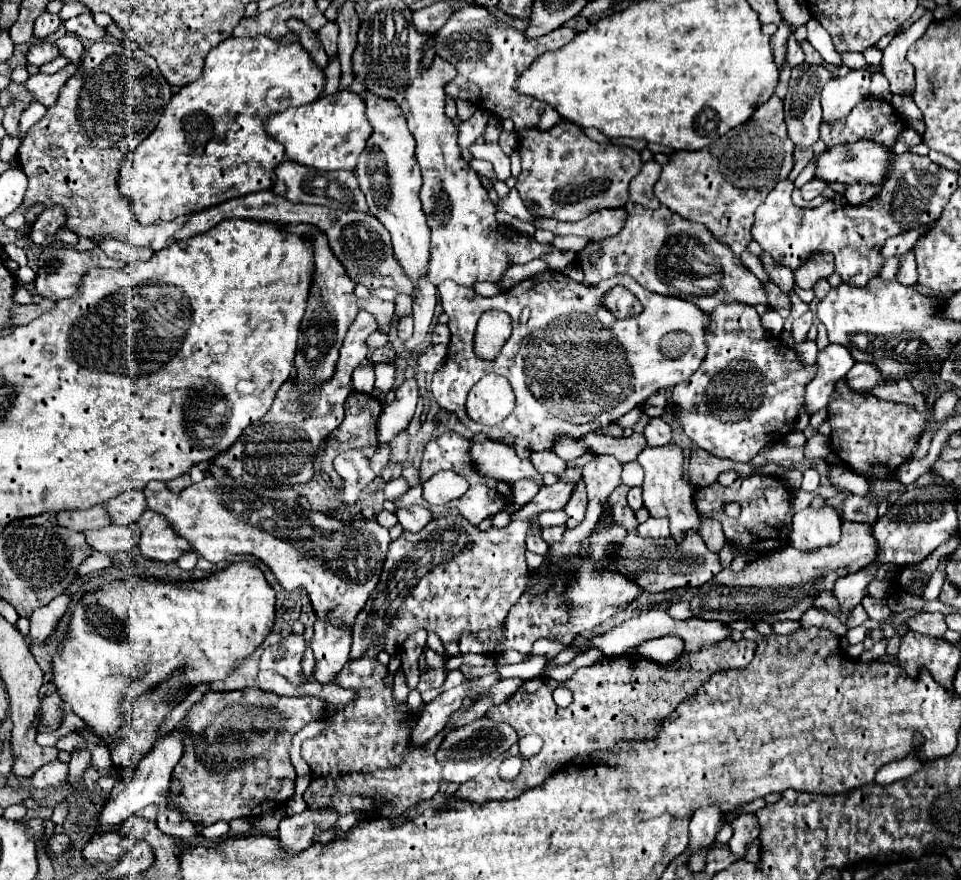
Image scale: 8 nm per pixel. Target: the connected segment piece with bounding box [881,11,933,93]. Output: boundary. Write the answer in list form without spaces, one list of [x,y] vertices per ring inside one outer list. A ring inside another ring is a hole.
[[[927,11],[919,21],[915,21],[905,33],[897,35],[889,47],[883,51],[881,59],[881,71],[891,83],[891,91],[895,93],[911,93],[911,83],[913,83],[913,67],[905,59],[907,49],[923,35],[923,31],[929,27],[933,19],[933,13]]]

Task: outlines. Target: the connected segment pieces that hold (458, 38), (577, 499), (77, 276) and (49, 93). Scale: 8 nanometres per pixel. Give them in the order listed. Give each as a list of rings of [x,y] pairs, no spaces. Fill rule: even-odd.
[[[461,7],[457,15],[451,15],[447,25],[435,33],[435,43],[429,43],[423,51],[423,63],[431,63],[431,55],[441,55],[445,61],[453,61],[457,77],[447,83],[445,93],[449,97],[461,97],[471,101],[475,107],[485,109],[501,119],[513,119],[515,129],[539,127],[551,129],[561,121],[561,115],[539,99],[529,99],[513,89],[519,75],[531,67],[531,63],[549,49],[559,49],[577,35],[577,29],[563,25],[537,39],[527,39],[525,33],[497,21],[497,17],[485,7]],[[441,39],[441,43],[439,43]]]
[[[579,479],[573,487],[573,493],[569,497],[569,503],[563,507],[567,513],[567,527],[575,527],[583,519],[583,511],[587,507],[587,495],[585,495],[585,483]]]
[[[63,245],[63,247],[45,247],[41,257],[39,257],[39,269],[37,269],[37,279],[35,279],[35,291],[41,297],[51,297],[53,301],[65,299],[65,297],[73,297],[79,289],[79,283],[83,279],[83,275],[95,267],[113,267],[119,269],[125,263],[107,257],[99,247],[89,249],[89,251],[77,251],[71,245]]]
[[[69,63],[67,67],[63,67],[61,71],[57,71],[53,75],[47,75],[47,73],[31,75],[25,83],[27,83],[27,87],[31,87],[31,91],[35,91],[35,97],[39,103],[43,103],[45,107],[51,107],[57,103],[61,87],[67,83],[67,79],[71,75],[75,75],[77,69],[79,69],[77,63]]]

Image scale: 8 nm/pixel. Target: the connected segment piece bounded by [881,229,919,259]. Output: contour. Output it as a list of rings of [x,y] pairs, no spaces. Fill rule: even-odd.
[[[919,229],[915,231],[907,231],[907,235],[895,235],[891,239],[887,239],[887,243],[881,249],[883,259],[891,259],[891,257],[903,257],[905,253],[909,253],[915,245],[919,237]]]

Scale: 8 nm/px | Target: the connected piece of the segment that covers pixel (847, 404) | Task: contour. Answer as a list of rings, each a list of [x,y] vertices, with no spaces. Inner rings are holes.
[[[845,379],[835,385],[837,397],[827,407],[831,423],[831,449],[833,453],[857,475],[873,479],[887,479],[907,459],[913,459],[913,451],[925,431],[927,419],[907,403],[883,401],[867,391],[855,391],[847,387]]]

